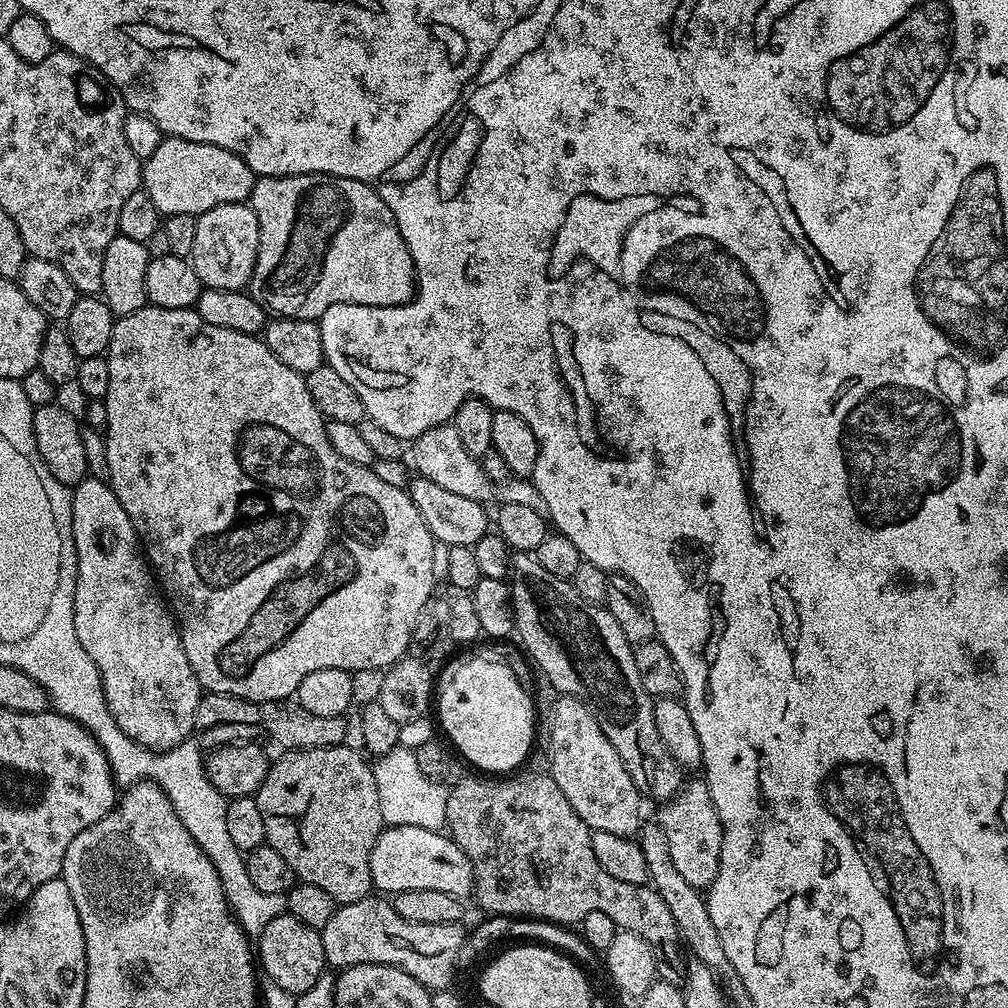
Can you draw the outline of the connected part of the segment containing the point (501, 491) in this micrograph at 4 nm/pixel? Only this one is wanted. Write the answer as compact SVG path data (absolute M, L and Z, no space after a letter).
M450 422L440 424L436 428L431 428L426 434L422 434L415 440L414 448L416 448L417 468L415 471L430 481L436 482L443 489L473 499L474 502L485 506L492 506L492 503L496 506L502 504L530 506L530 510L535 510L539 516L547 517L546 501L542 498L542 494L538 494L531 479L513 478L496 484L485 474L483 463L472 456L470 450L466 450L466 446L462 446L462 438L458 438L458 430Z

